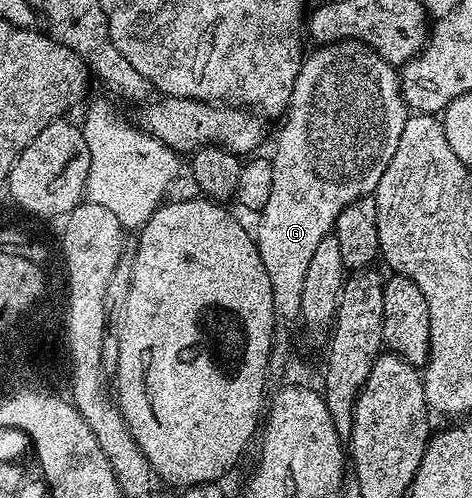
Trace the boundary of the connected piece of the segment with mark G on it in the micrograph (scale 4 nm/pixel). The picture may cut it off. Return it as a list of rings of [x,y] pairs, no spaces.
[[[341,39],[339,43],[330,43],[316,49],[316,52],[309,54],[303,65],[300,66],[298,77],[294,81],[294,93],[288,102],[286,120],[288,124],[280,131],[280,136],[276,139],[276,152],[270,155],[272,168],[274,169],[274,189],[270,189],[270,198],[266,201],[263,211],[259,212],[254,227],[254,238],[256,248],[262,257],[262,265],[266,265],[266,273],[270,273],[270,285],[272,286],[272,296],[274,297],[274,309],[277,320],[284,319],[299,320],[300,306],[302,305],[302,287],[306,277],[306,269],[310,266],[310,257],[314,254],[314,249],[321,243],[322,237],[326,237],[334,231],[338,213],[350,205],[350,201],[358,201],[363,195],[372,195],[375,192],[378,181],[382,181],[382,173],[386,173],[386,165],[390,165],[390,157],[394,157],[394,149],[398,149],[398,140],[402,137],[402,129],[406,125],[410,109],[405,105],[404,98],[400,95],[400,77],[397,68],[391,63],[387,63],[380,54],[372,50],[366,43],[361,43],[355,39]]]

